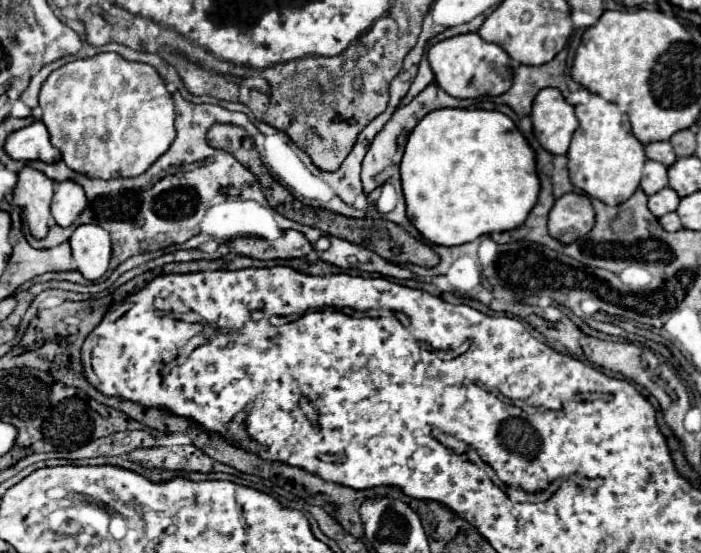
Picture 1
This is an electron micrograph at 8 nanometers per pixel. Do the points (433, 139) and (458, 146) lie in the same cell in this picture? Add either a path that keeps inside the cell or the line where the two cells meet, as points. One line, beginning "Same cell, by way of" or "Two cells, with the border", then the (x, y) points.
Same cell, by way of (445, 148)

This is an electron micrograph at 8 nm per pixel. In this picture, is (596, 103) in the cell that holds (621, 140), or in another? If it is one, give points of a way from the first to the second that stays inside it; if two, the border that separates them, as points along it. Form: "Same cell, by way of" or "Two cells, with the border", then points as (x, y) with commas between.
Same cell, by way of (613, 122)

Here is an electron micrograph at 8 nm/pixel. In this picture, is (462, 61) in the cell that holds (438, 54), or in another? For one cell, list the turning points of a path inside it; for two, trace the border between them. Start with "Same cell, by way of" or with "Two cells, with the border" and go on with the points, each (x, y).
Same cell, by way of (450, 58)

